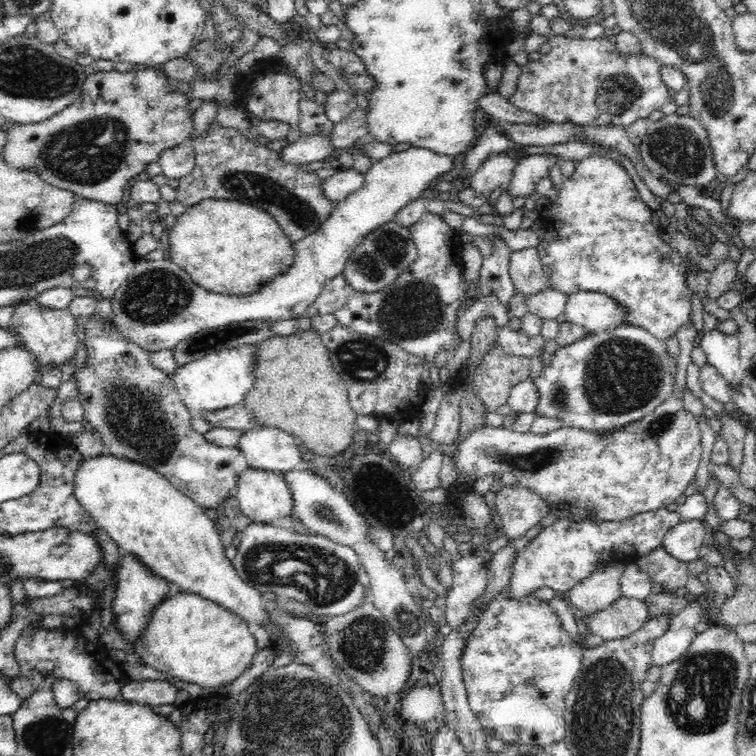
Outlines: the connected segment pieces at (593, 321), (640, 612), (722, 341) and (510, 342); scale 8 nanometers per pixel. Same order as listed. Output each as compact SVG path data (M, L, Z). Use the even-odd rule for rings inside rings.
M576 292L567 298L566 321L588 332L606 332L627 325L627 311L602 292Z
M620 597L608 608L594 612L592 616L577 615L583 634L598 634L605 641L626 638L642 628L650 618L646 601Z
M718 330L703 332L698 345L705 352L707 362L726 380L729 389L738 389L745 380L745 370L740 367L739 338Z
M508 325L498 326L496 344L500 345L506 353L514 356L538 355L538 350L542 349L544 341L545 338L541 334L528 336L522 330L512 330Z

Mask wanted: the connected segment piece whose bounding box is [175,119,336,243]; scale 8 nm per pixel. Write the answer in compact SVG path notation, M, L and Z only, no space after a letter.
M214 119L201 137L188 142L195 153L193 169L175 187L176 202L185 207L201 200L237 200L262 209L274 216L290 241L295 243L317 231L330 216L336 203L326 199L323 180L316 171L307 172L302 165L286 163L278 151L249 140L244 132L224 127Z

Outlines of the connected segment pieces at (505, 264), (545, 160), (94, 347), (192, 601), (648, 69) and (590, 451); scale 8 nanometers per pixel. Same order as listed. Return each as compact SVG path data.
M492 234L489 239L493 242L492 255L484 258L480 270L481 285L497 293L498 301L509 309L511 298L517 294L509 274L510 256L512 250L502 237Z
M552 152L533 155L523 154L514 167L512 178L506 186L508 195L512 200L517 196L529 196L538 182L549 176L550 168L563 161L558 160L558 157Z
M93 315L81 323L80 335L85 342L87 356L84 366L73 374L78 387L73 395L83 406L84 420L100 435L109 454L153 468L202 508L216 508L225 498L235 496L237 475L232 464L239 449L216 446L206 441L203 434L194 431L194 414L182 402L173 376L154 367L150 361L151 352L126 339L111 318L101 322Z
M179 591L179 593L174 596L166 597L160 604L158 604L158 606L156 606L156 608L154 608L147 627L139 636L139 639L133 642L133 647L136 656L142 659L142 664L152 666L152 668L156 668L156 670L159 670L164 674L174 676L174 678L198 684L198 686L201 686L204 690L206 690L209 695L216 694L220 686L231 684L234 680L236 680L236 678L238 678L238 676L243 674L243 672L251 666L250 664L252 662L252 658L254 658L254 653L257 649L253 630L248 629L247 622L244 619L238 617L238 615L235 615L233 612L230 612L230 610L218 605L218 603L212 602L197 594L182 591Z
M552 34L548 37L552 49L537 61L528 61L521 66L514 94L507 99L524 112L545 118L550 123L572 123L574 125L622 125L626 128L635 120L648 118L654 110L661 110L673 92L660 77L663 64L658 60L640 55L621 54L614 42L604 36L595 39L571 38Z
M670 396L670 399L662 402L658 405L650 414L647 414L644 418L631 422L625 427L618 429L617 431L610 431L609 433L594 433L594 431L584 431L581 428L574 427L562 427L558 430L546 433L546 434L534 434L530 431L525 433L514 432L511 428L505 427L488 427L487 425L482 428L474 428L462 442L458 443L458 449L452 454L453 460L455 460L455 467L457 468L457 479L450 484L450 487L454 485L466 485L468 482L472 483L472 480L477 480L485 474L511 472L516 476L518 482L522 485L526 485L526 488L538 492L551 504L571 506L576 505L578 507L586 509L590 514L596 516L600 521L620 521L636 516L641 512L648 512L650 510L658 510L659 508L666 508L670 504L674 504L680 496L684 495L684 490L691 491L692 484L695 480L695 472L702 458L702 447L700 447L700 426L698 425L698 419L688 412L683 405L683 402L674 396Z

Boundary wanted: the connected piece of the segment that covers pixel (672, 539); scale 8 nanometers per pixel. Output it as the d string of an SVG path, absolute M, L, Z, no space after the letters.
M682 521L664 535L662 547L670 556L688 563L701 558L708 534L702 521Z

